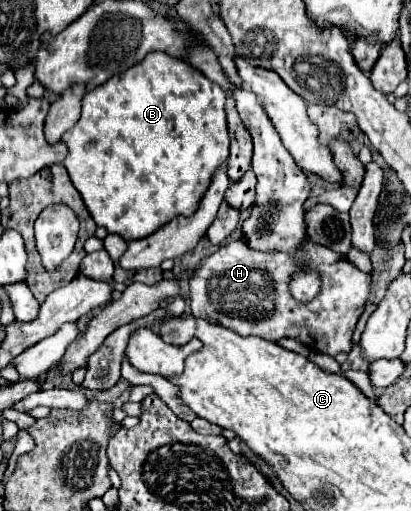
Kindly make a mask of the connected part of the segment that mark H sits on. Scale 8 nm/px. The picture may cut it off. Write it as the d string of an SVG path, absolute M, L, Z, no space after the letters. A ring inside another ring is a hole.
M232 240L212 256L202 258L190 274L192 316L226 326L240 336L254 334L272 342L278 342L282 336L296 338L328 356L350 352L352 332L366 308L368 296L368 274L360 272L352 262L334 250L310 240L304 242L298 256L288 256L284 252L258 252L244 240ZM296 258L308 258L306 266L316 270L322 278L320 294L308 304L296 302L288 292L288 282L300 266Z

